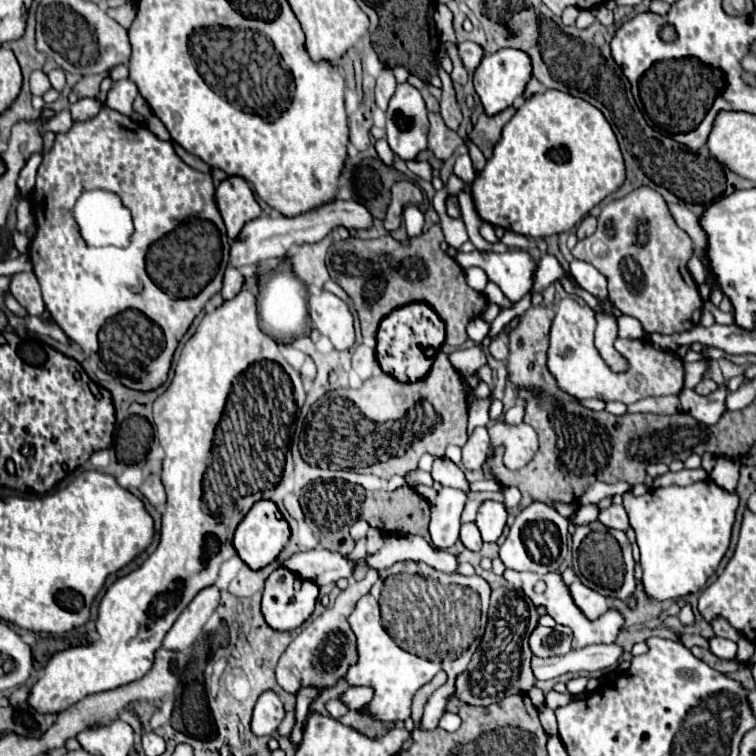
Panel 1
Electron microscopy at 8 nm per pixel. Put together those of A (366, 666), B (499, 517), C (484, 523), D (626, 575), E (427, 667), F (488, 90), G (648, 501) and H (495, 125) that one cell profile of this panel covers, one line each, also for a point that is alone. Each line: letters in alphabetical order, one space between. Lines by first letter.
A E
B C
D
F
G
H

